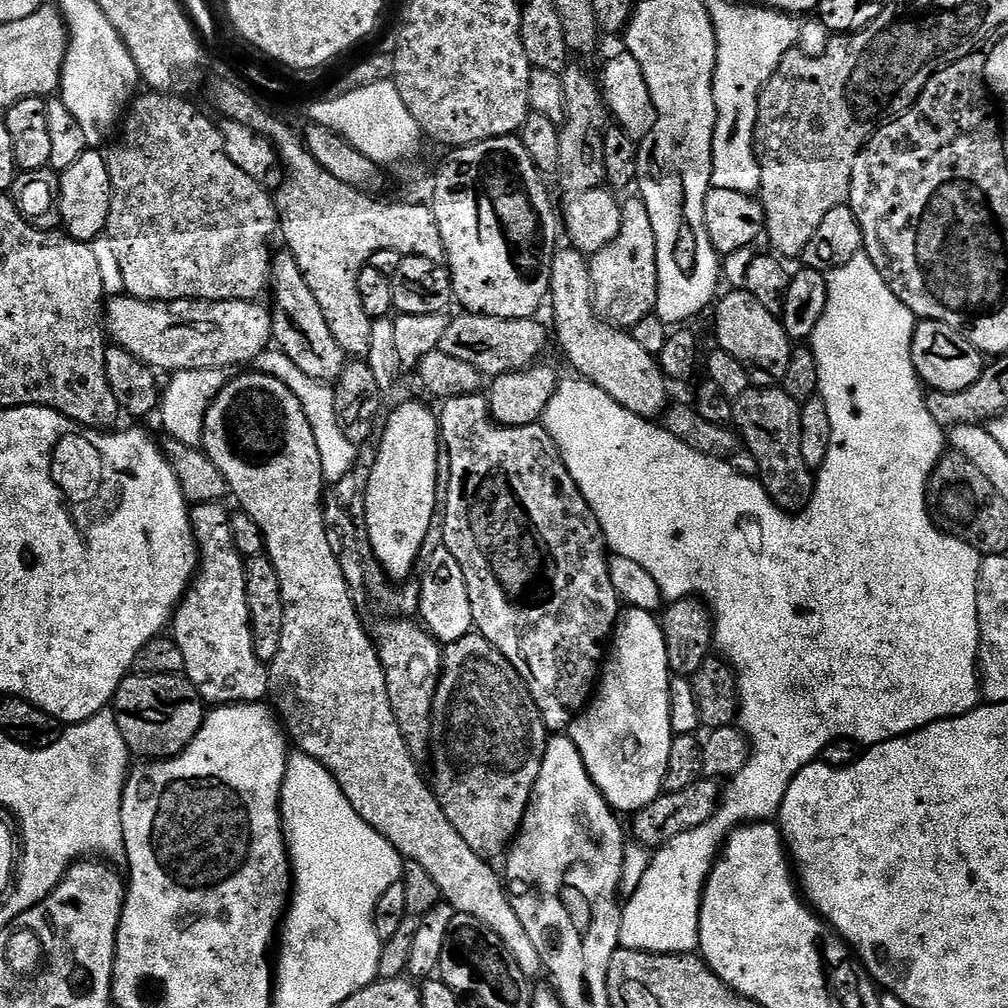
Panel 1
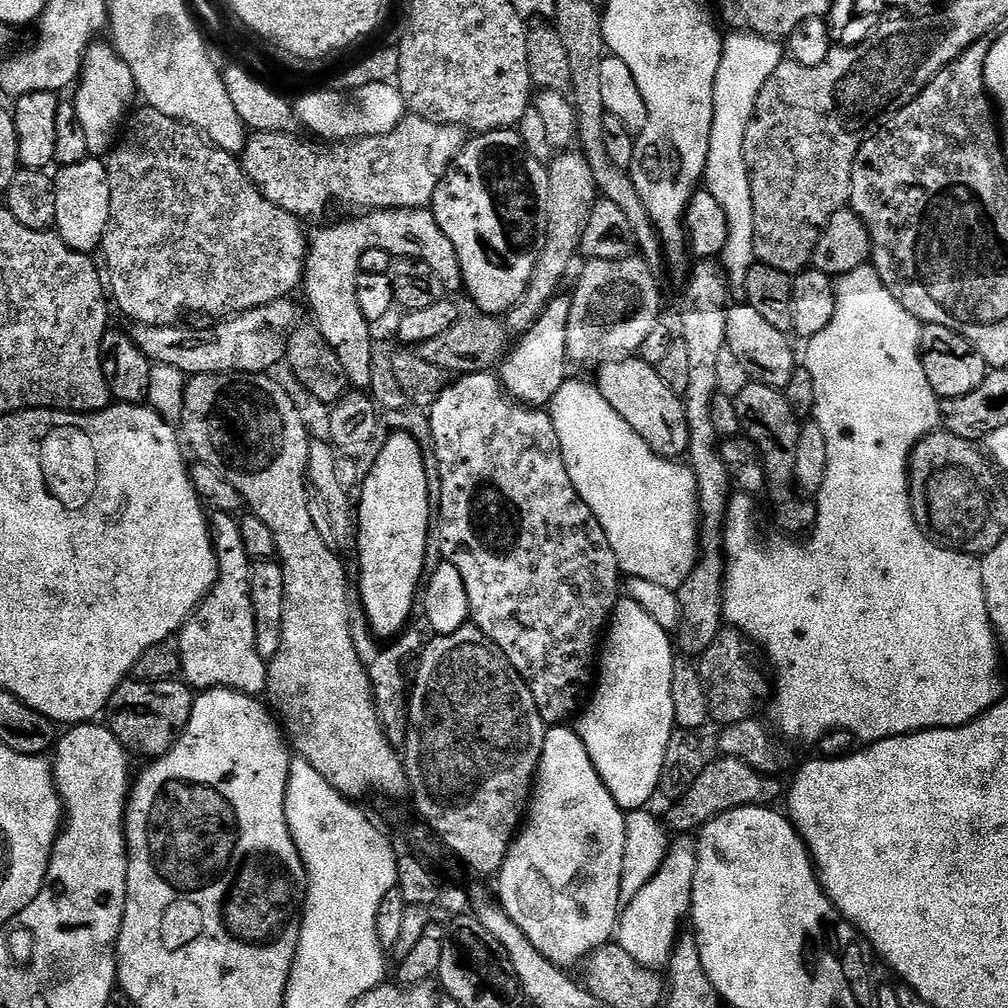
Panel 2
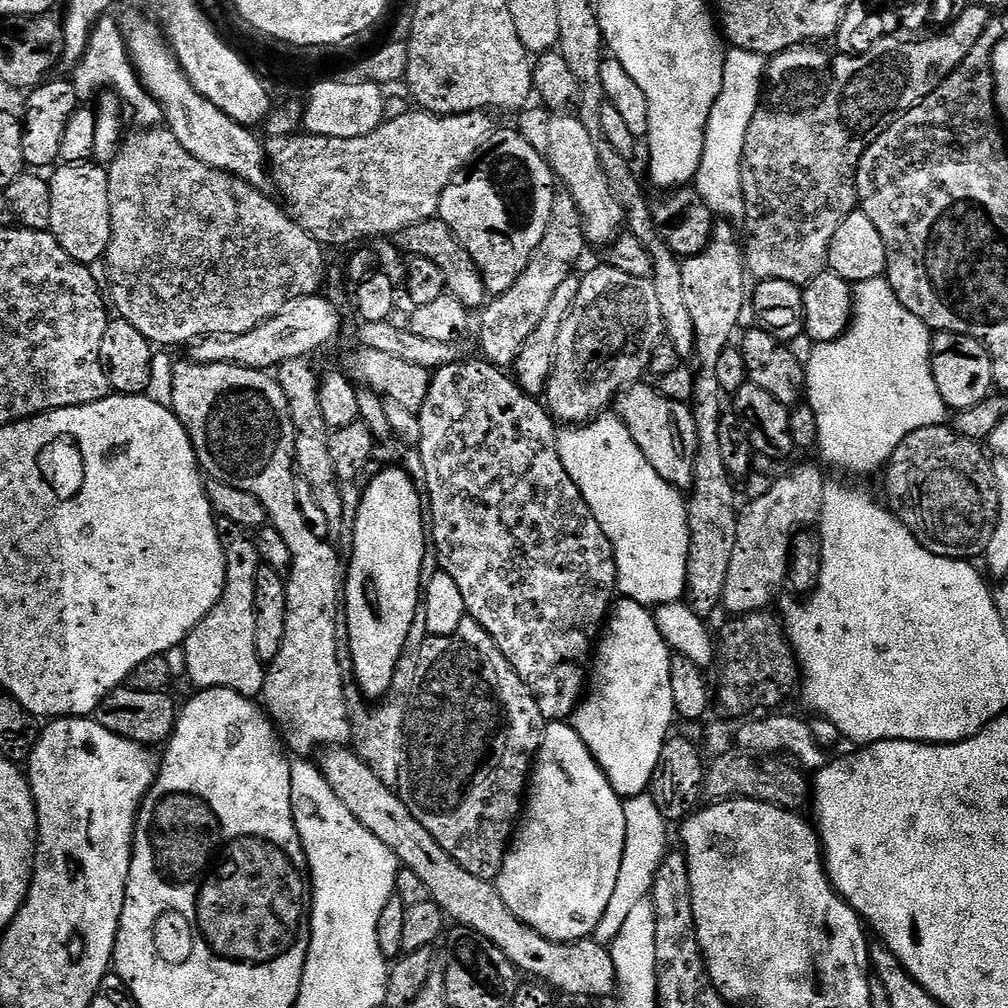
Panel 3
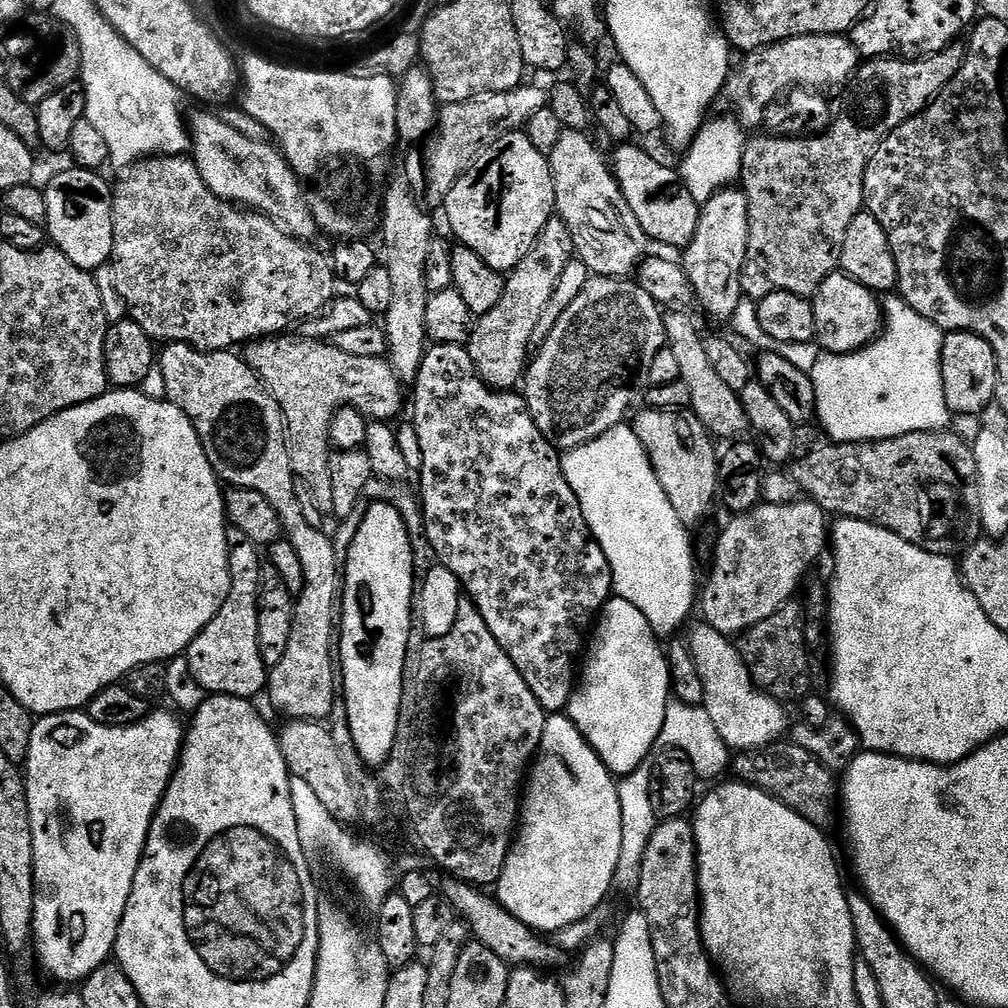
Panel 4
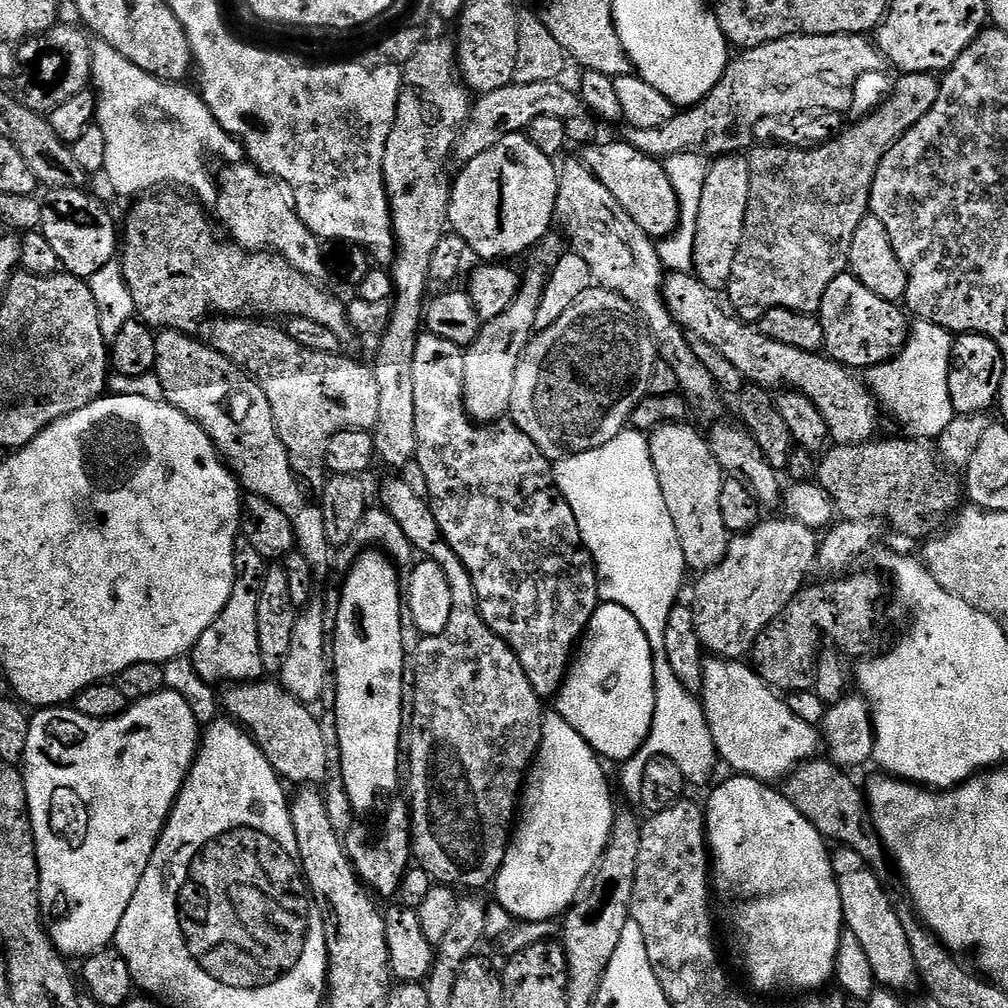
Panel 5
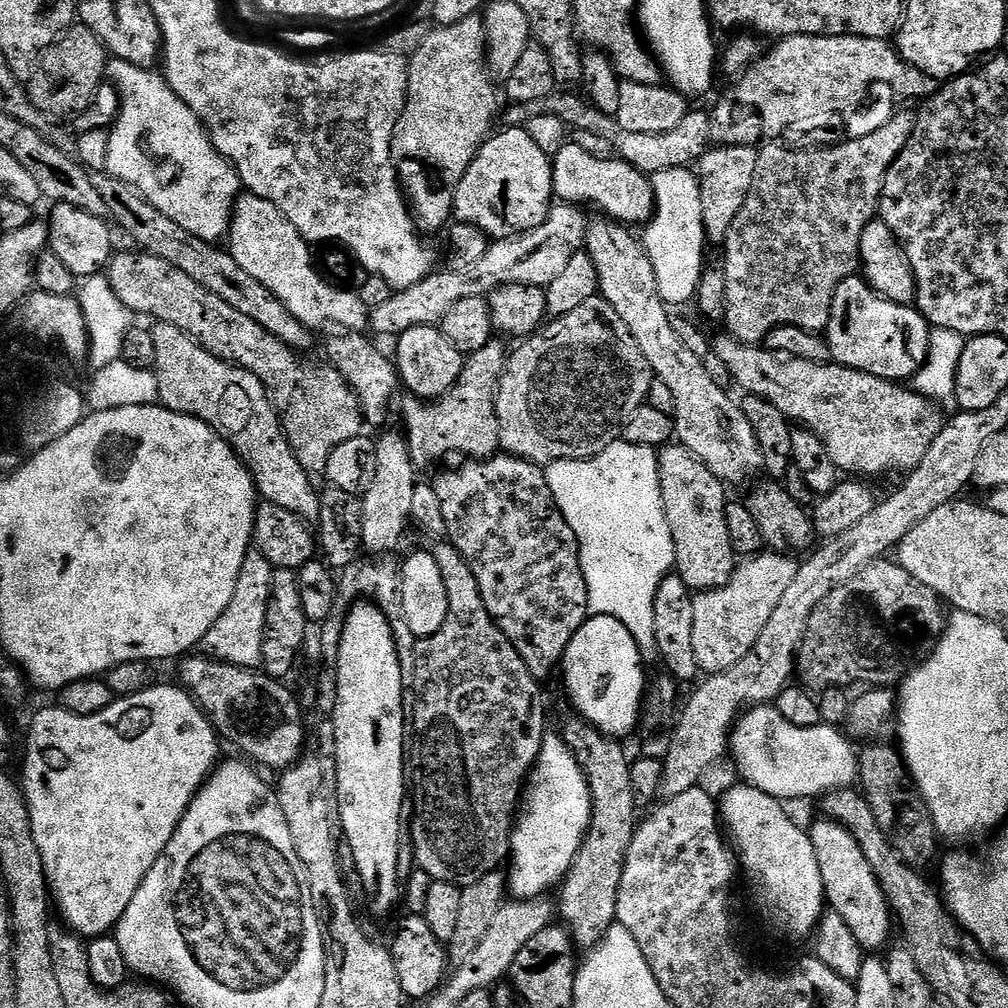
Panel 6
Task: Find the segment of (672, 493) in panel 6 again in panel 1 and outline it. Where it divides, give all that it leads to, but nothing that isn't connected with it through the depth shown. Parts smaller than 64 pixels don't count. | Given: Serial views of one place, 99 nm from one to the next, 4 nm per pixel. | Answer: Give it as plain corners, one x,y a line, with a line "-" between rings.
564,246
556,253
552,260
552,273
550,274
550,308
552,304
552,320
556,323
554,328
554,340
560,343
566,359
572,363
572,368
577,377
589,380
594,386
598,386
618,406
630,410
634,414
645,418
656,418
669,407
668,387
670,381
660,368
660,361
657,357
646,354
638,342
634,342
631,331
614,328
602,320
596,312
596,306
592,302
592,275
588,269
589,257
578,251
577,248

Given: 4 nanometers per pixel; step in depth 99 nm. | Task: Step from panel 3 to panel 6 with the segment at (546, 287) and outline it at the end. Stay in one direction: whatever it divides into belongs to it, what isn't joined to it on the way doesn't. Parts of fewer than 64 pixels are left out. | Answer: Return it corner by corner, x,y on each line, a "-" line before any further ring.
494,338
482,346
482,350
471,353
465,359
458,382
454,382
445,396
427,402
419,398
409,399
409,404
404,408
402,428
408,437
410,458
417,470
438,463
451,452
461,452
464,458
487,460
501,451
496,391
510,355
509,349
504,349
503,342
503,339

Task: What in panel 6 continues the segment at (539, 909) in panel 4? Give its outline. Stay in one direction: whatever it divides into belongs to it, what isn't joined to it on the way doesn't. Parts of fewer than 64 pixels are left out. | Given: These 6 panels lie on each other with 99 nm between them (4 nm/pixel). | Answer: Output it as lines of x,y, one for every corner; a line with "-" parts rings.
545,733
536,765
528,773
526,787
522,793
522,811
514,820
510,841
512,869
507,869
506,872
508,892
518,900
534,900
548,894
552,887
553,891
570,870
570,866
582,846
584,836
588,832
591,817
592,795
584,771
578,766
573,752
566,746
559,733

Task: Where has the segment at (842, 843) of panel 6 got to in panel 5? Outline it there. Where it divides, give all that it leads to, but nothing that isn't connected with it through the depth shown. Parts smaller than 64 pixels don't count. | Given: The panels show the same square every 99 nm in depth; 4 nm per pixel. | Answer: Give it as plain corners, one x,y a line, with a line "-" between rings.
843,846
832,852
832,869
838,882
838,894
842,894
847,931
858,938
858,946
862,946
862,951
870,961
870,970
874,970
877,985
893,994
905,994
912,987
917,987
920,976
916,972
914,954
910,950
910,938
906,938
906,930
898,918
894,900
884,893
880,885
881,877
869,868
854,849

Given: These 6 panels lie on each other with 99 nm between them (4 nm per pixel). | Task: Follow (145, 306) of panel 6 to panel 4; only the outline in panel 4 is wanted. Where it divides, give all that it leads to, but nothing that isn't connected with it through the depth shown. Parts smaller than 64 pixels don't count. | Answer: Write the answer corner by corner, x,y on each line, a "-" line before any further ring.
277,334
263,340
251,341
243,349
244,363
252,367
252,371
260,377
261,384
278,402
280,413
284,416
287,428
288,453
292,463
292,472
297,481
312,491
312,504
326,518
332,516
332,495
330,494
330,466
328,457
330,445
328,431
334,414
340,408
357,408
376,422
392,422
403,408
406,408
406,388
400,383
391,364
384,358
354,358
354,354
346,354
338,350
335,343
306,340
295,335

